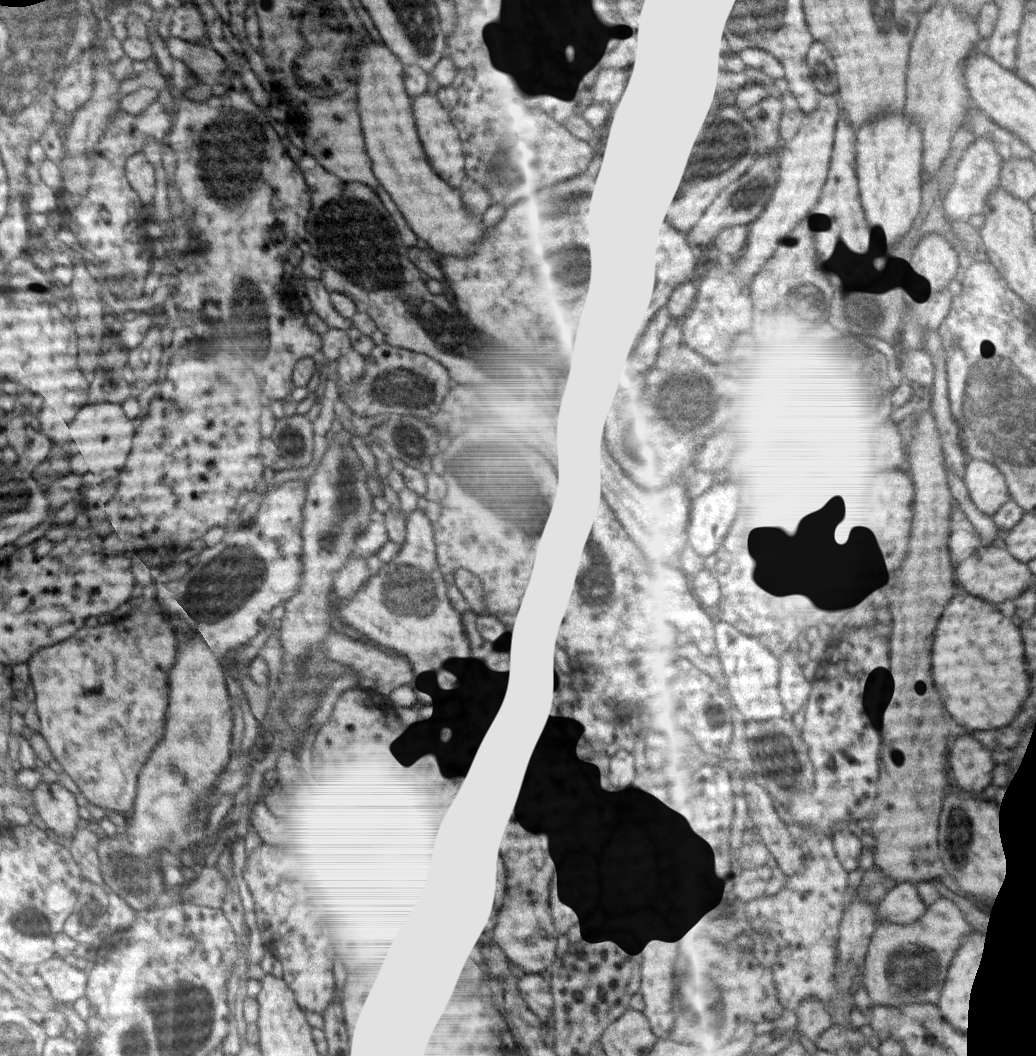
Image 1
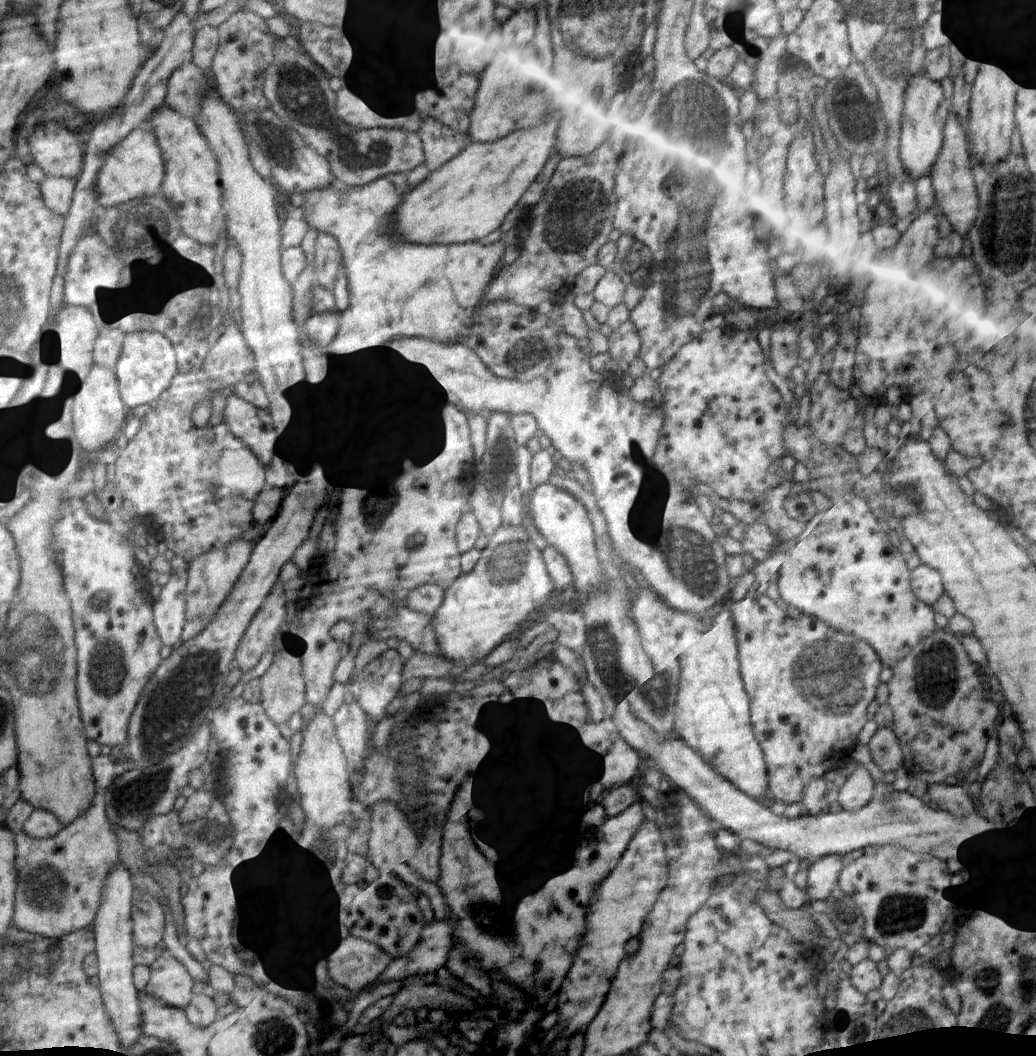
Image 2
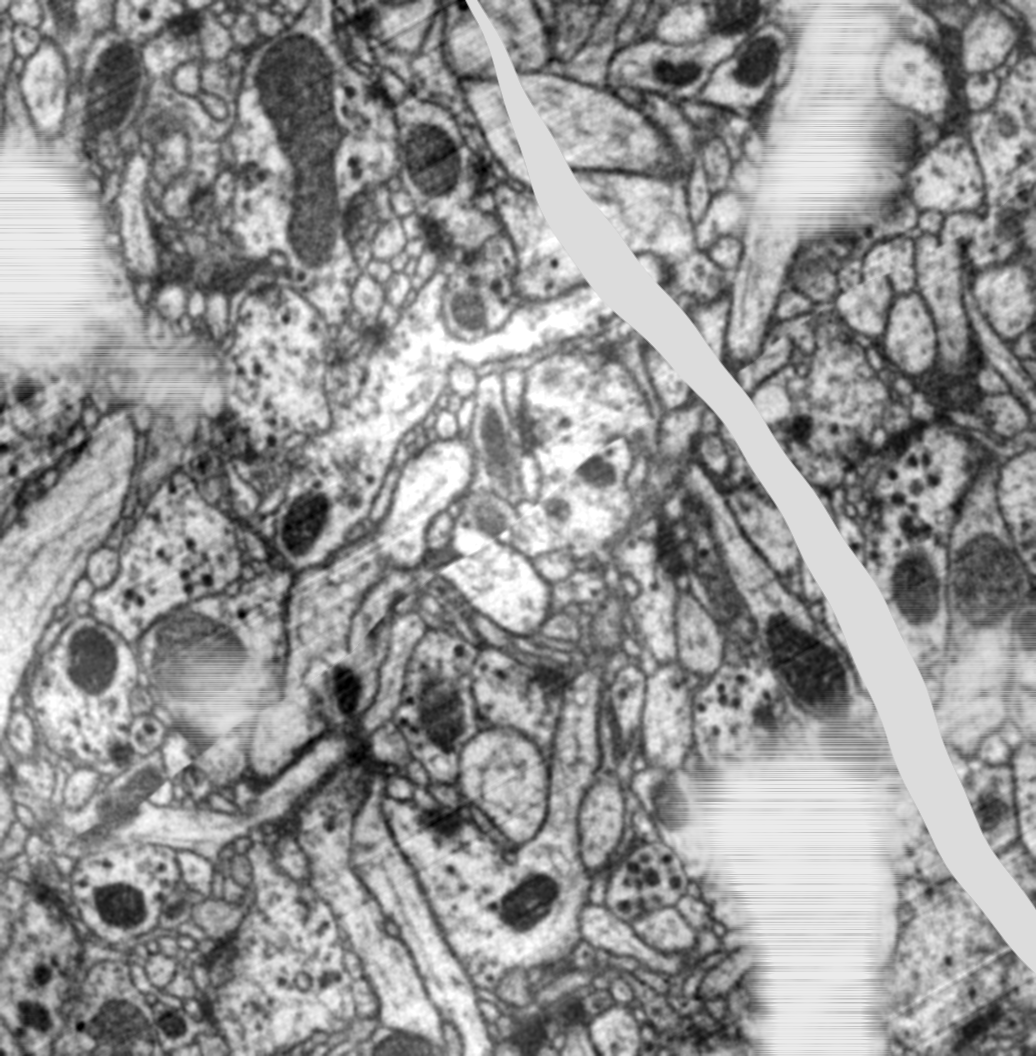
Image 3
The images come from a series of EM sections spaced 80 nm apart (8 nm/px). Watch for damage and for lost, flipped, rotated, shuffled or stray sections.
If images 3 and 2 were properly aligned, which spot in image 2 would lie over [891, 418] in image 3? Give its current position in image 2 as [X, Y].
[114, 486]

